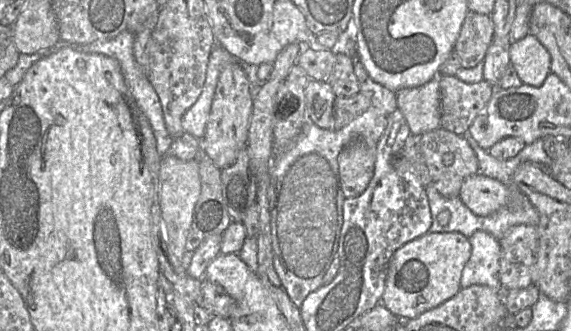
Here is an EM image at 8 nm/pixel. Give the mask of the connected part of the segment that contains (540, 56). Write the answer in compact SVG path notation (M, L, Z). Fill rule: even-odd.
M531 33L511 42L509 56L510 64L524 84L538 87L551 71L548 50Z

